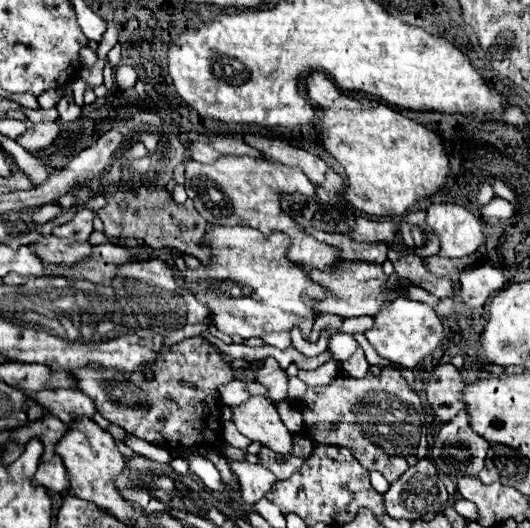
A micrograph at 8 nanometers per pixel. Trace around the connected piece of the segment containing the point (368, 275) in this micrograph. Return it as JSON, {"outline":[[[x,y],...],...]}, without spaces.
{"outline":[[[346,261],[339,264],[338,273],[327,273],[310,269],[310,279],[318,281],[326,289],[326,301],[318,301],[318,309],[322,313],[334,313],[340,317],[356,317],[356,315],[376,315],[384,301],[392,301],[398,295],[396,293],[384,293],[384,271],[380,265],[366,265],[364,262]]]}

